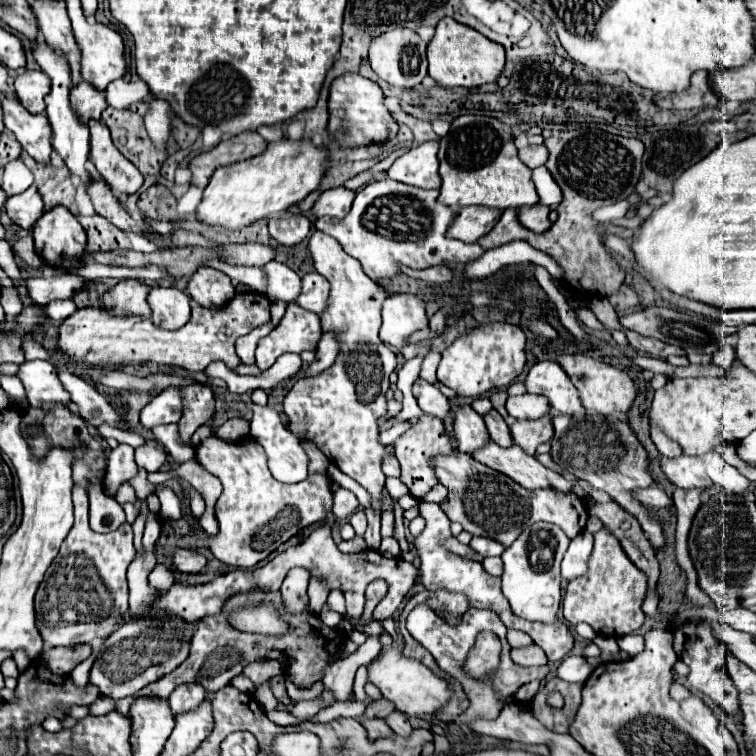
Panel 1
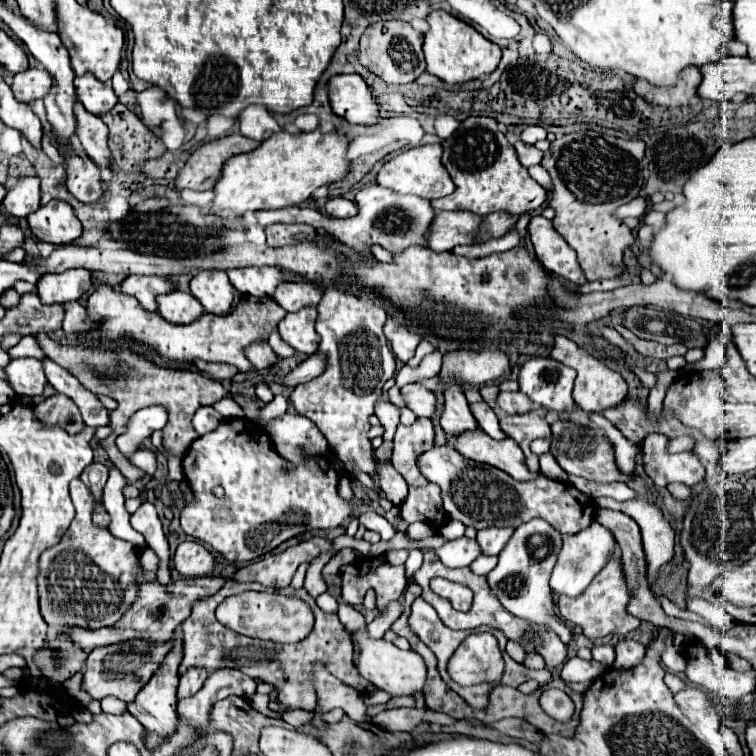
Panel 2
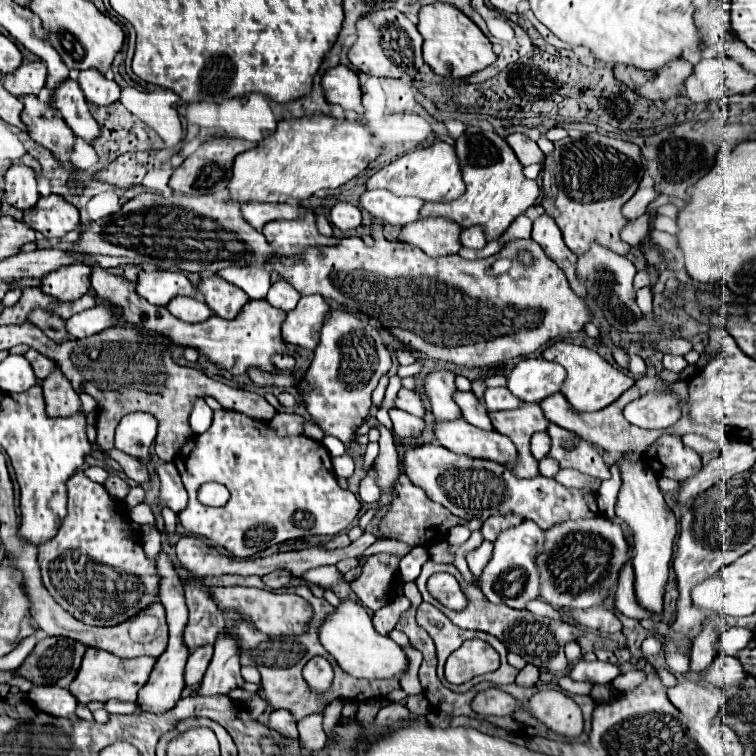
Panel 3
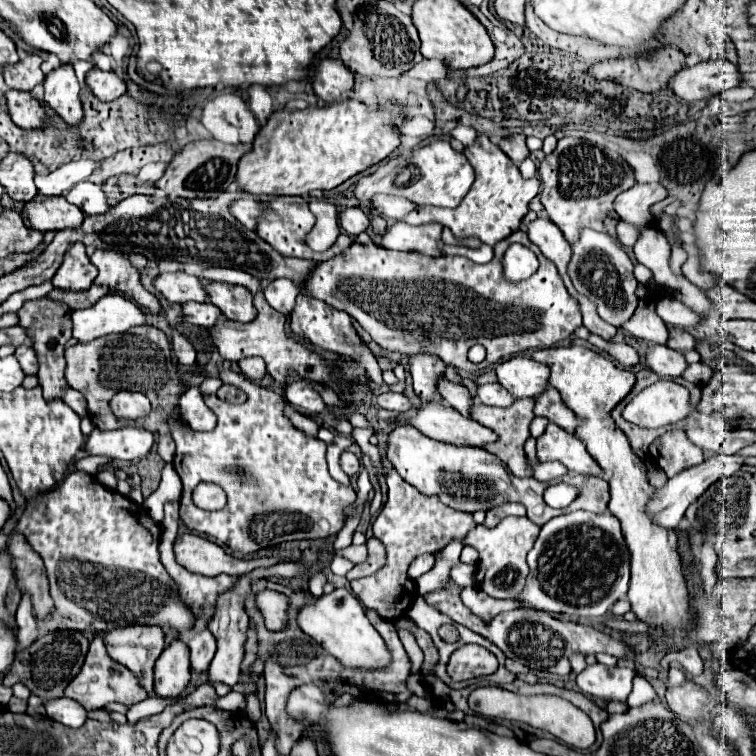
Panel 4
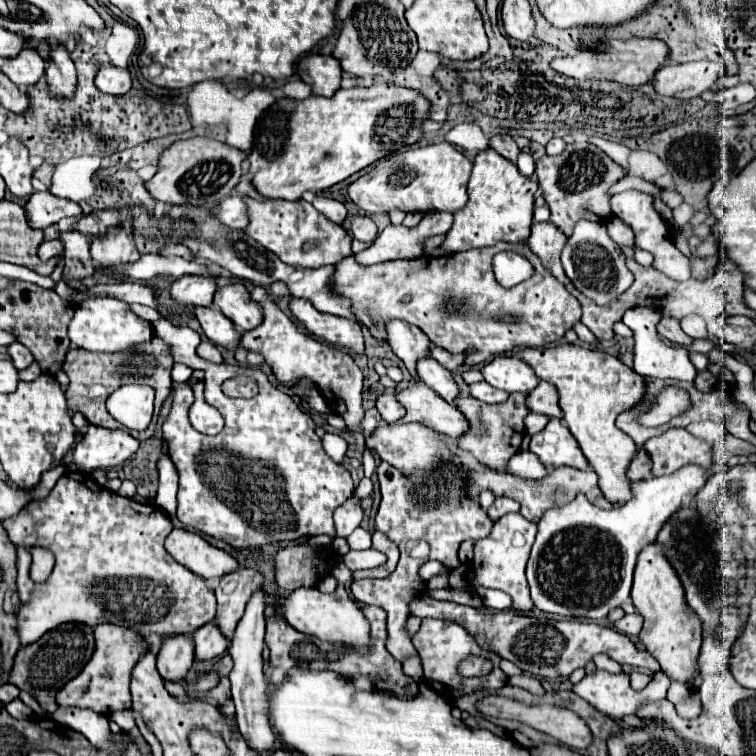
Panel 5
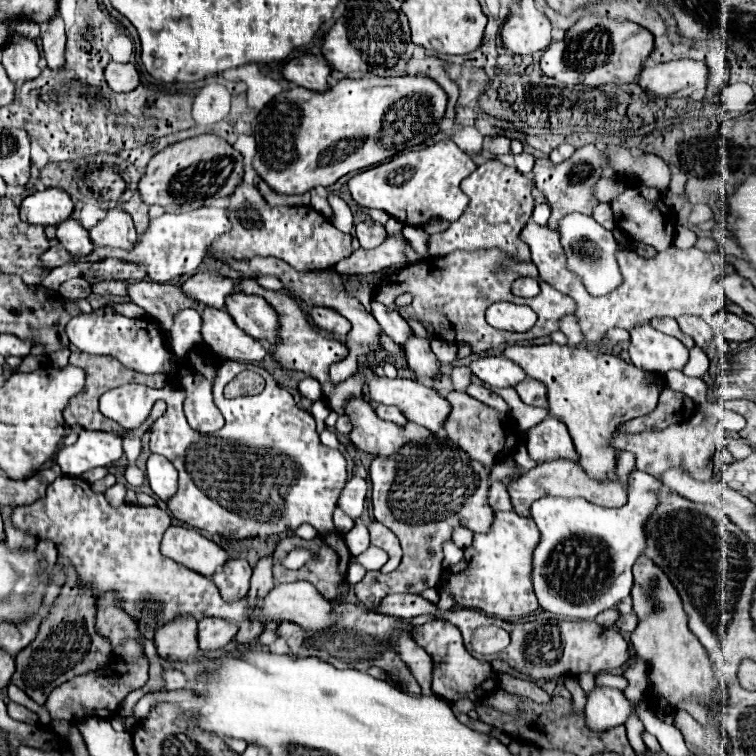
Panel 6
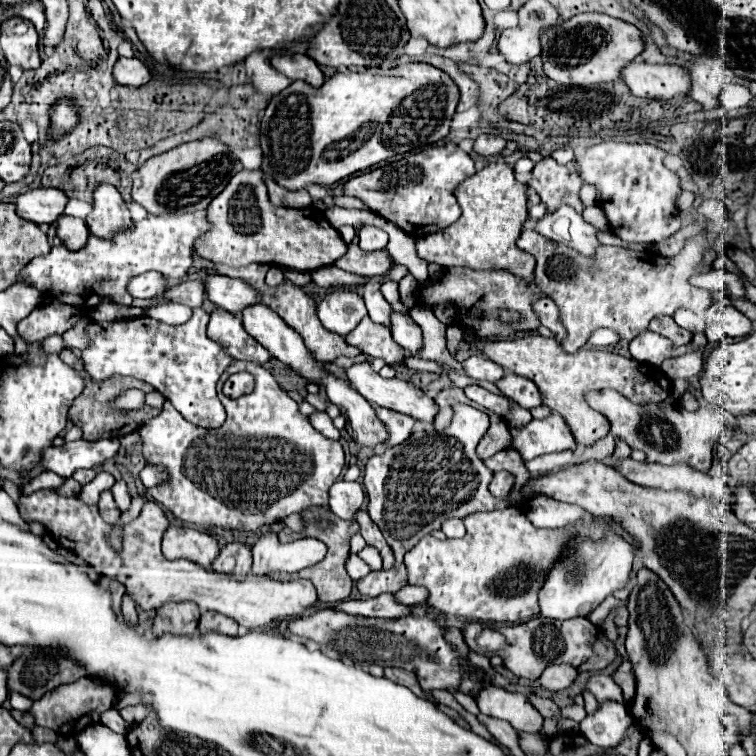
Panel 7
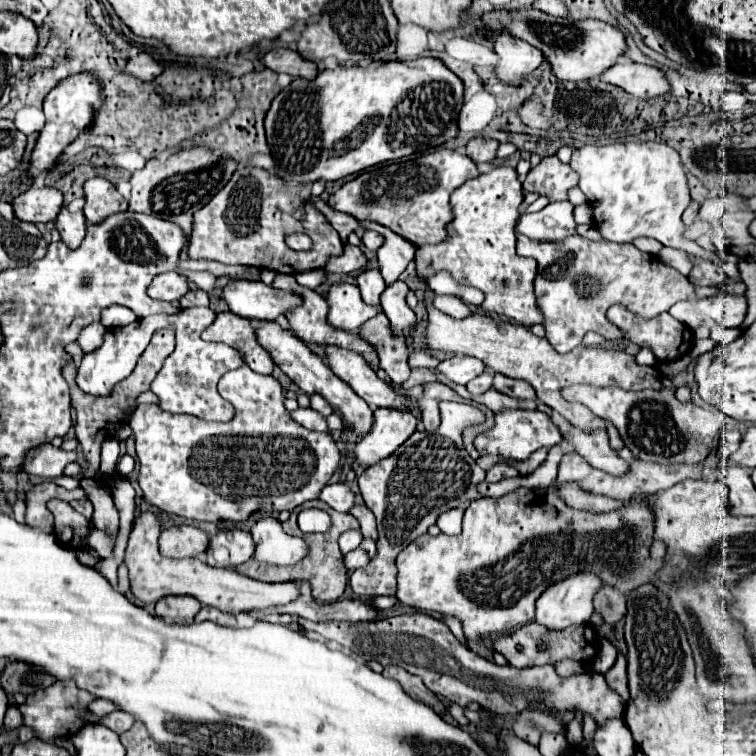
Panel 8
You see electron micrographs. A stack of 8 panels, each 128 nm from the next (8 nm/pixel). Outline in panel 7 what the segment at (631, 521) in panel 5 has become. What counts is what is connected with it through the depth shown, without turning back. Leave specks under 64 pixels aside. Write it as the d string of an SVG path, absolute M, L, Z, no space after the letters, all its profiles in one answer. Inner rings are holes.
M536 496L526 506L526 516L536 528L564 528L578 518L590 520L592 516L574 504L564 504L548 496ZM606 534L606 538L598 544L576 542L562 556L562 560L548 572L548 578L538 594L540 616L554 620L588 616L606 596L626 586L628 574L632 570L632 560L634 560L632 546L616 534Z

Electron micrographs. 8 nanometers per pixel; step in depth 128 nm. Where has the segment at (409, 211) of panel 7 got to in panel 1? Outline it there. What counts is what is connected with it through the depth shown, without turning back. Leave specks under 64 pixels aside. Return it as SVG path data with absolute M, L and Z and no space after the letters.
M430 140L412 148L410 152L396 158L388 170L388 178L404 182L408 186L418 186L422 190L440 190L442 178L438 174L438 142Z

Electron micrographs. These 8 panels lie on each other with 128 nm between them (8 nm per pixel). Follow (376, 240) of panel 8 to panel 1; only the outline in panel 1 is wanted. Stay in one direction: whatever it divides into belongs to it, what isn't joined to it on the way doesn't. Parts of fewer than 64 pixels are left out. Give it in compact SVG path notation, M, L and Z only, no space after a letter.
M332 188L320 194L320 198L316 200L312 214L314 218L320 216L332 216L332 218L344 218L350 212L350 206L354 202L354 192L346 190L346 188Z

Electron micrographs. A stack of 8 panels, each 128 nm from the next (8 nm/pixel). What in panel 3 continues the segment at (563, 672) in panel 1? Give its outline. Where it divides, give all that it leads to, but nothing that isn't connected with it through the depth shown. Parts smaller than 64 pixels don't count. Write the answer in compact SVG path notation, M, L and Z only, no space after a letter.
M580 660L572 672L570 678L576 682L590 682L590 684L600 684L600 686L612 686L612 682L620 676L620 668L614 664L606 664L606 662L586 662Z

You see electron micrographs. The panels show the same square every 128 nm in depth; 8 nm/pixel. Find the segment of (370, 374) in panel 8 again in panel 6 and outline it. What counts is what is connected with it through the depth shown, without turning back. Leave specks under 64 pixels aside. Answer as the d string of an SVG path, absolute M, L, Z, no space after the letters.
M370 376L366 378L366 392L370 396L372 402L376 404L384 404L384 406L396 406L402 410L402 414L408 418L408 422L414 422L418 426L424 426L432 432L442 430L442 424L446 422L446 414L450 414L450 404L446 402L446 398L438 396L436 390L422 386L414 380L406 380L406 378L386 378L386 376Z

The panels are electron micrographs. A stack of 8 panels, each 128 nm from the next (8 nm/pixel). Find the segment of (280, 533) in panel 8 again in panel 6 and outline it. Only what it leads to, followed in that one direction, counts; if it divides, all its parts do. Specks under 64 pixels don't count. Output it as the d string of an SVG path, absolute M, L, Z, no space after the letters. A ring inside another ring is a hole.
M294 548L294 550L290 550L282 560L280 560L280 564L284 566L284 568L288 568L288 570L300 570L306 562L310 562L314 558L314 552L312 550L308 550L308 548ZM262 556L252 572L252 580L250 580L250 604L254 606L258 598L262 598L264 594L268 594L268 590L272 590L274 582L272 582L272 568L274 568L274 556Z

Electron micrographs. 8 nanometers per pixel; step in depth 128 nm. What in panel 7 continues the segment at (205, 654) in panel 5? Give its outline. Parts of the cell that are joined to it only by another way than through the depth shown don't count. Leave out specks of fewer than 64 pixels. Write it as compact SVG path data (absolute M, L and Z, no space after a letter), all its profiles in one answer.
M204 612L198 622L198 632L200 634L220 632L226 636L238 636L238 622L234 622L232 618L226 618L224 614L218 614L218 612Z

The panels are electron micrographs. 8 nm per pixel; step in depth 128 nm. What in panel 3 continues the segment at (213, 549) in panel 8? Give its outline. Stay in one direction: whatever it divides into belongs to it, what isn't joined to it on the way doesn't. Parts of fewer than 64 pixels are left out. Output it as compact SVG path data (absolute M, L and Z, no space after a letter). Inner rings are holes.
M318 566L314 570L308 570L306 574L312 574L310 576L312 584L322 588L332 588L340 580L340 572L336 570L336 566ZM218 634L214 642L214 656L198 688L202 696L228 694L244 684L240 676L240 644L236 634Z

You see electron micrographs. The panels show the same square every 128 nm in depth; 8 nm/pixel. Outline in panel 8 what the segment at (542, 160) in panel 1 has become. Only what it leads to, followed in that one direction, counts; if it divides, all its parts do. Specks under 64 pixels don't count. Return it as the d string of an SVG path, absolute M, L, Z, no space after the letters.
M472 138L466 148L464 154L468 158L472 158L476 164L478 162L492 162L496 158L496 148L498 148L498 140L490 140L490 138Z

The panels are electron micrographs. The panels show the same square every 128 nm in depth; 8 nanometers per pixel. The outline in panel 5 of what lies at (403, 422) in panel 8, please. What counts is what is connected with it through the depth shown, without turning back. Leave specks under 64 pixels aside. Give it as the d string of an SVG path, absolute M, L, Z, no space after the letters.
M382 394L382 396L378 396L376 408L378 408L382 420L388 422L388 424L396 422L396 420L400 420L404 416L404 408L400 406L400 402L396 400L394 394Z

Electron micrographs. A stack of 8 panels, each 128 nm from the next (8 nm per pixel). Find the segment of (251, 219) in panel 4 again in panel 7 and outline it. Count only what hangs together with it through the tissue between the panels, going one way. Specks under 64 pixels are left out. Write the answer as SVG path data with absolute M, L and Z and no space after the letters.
M182 214L182 216L146 216L134 222L130 228L118 230L112 238L88 236L82 250L72 252L66 246L52 246L48 256L36 256L18 274L22 282L36 288L44 298L50 296L56 302L70 304L78 310L94 310L100 300L110 300L116 304L132 306L132 296L128 292L128 280L156 270L164 276L184 276L192 266L194 240L210 230L210 222L202 214Z

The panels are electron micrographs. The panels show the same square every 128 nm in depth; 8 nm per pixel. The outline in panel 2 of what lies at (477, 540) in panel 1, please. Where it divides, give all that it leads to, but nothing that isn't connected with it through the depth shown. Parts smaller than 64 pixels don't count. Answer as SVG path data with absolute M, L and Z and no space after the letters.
M490 526L490 528L484 528L484 530L478 530L478 544L482 548L484 554L498 554L506 540L510 538L510 534L514 532L514 528L496 528L496 526Z

